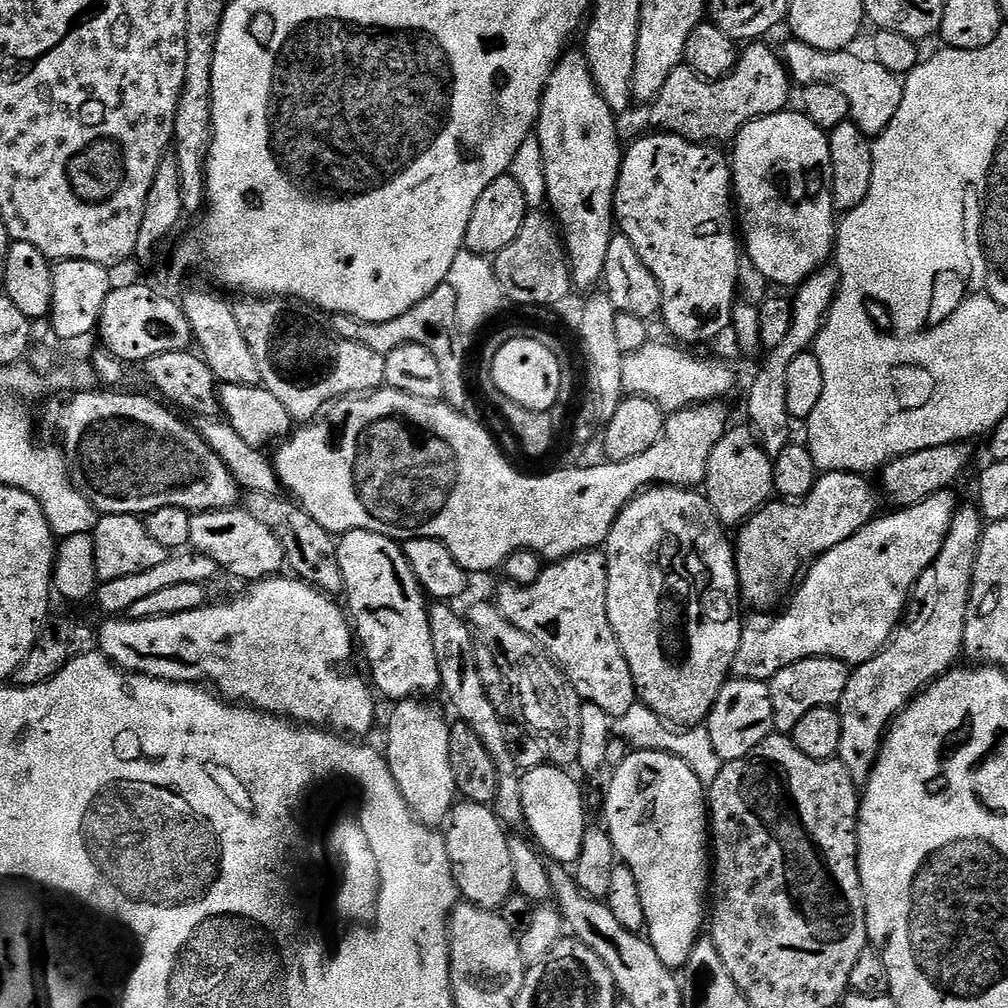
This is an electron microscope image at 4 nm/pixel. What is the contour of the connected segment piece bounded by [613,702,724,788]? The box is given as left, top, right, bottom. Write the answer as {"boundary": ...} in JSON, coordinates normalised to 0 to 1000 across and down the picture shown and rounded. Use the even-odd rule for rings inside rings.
{"boundary":[[[632,696],[624,702],[621,708],[612,711],[608,719],[608,727],[615,730],[628,745],[635,746],[663,746],[667,750],[676,751],[682,759],[688,764],[689,771],[695,779],[704,782],[711,774],[718,755],[710,744],[708,736],[704,733],[703,724],[700,720],[689,719],[678,724],[668,722],[662,715],[649,708],[641,699]]]}

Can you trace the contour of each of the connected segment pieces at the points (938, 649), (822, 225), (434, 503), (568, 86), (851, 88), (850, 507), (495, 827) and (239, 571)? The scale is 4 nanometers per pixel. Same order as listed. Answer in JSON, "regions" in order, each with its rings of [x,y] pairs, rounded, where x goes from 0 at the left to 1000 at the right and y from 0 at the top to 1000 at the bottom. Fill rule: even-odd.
{"regions":[[[[956,500],[951,501],[948,507],[945,508],[943,516],[943,525],[939,527],[939,532],[936,536],[935,546],[932,547],[932,552],[928,556],[931,559],[931,585],[925,587],[925,591],[921,593],[921,585],[906,585],[906,588],[902,594],[902,598],[906,599],[907,605],[928,605],[925,610],[923,617],[919,618],[919,621],[914,621],[911,624],[905,624],[898,622],[896,625],[890,626],[886,630],[884,636],[877,640],[877,644],[871,648],[867,653],[863,653],[858,659],[848,660],[844,664],[841,676],[839,677],[839,688],[835,688],[831,699],[831,705],[833,711],[835,712],[835,736],[833,737],[833,749],[831,753],[835,756],[835,760],[839,760],[839,764],[843,764],[843,772],[847,772],[847,776],[850,780],[856,780],[861,777],[863,768],[865,767],[865,762],[869,759],[869,753],[873,747],[873,740],[877,736],[878,729],[883,721],[883,719],[888,715],[889,711],[921,682],[925,679],[932,671],[937,670],[938,667],[943,667],[946,660],[949,658],[948,654],[953,654],[956,645],[956,626],[958,625],[958,609],[961,605],[961,589],[964,584],[965,579],[965,567],[966,567],[966,558],[969,557],[969,546],[973,538],[973,530],[976,525],[976,515],[975,509],[972,507],[969,501],[964,500],[964,502],[956,502]]],[[[779,109],[769,111],[763,115],[753,115],[751,119],[746,119],[738,124],[730,133],[728,146],[730,148],[724,151],[724,162],[726,164],[726,186],[728,188],[728,202],[732,207],[732,226],[736,231],[736,246],[740,251],[740,258],[750,265],[750,270],[754,274],[759,274],[766,282],[771,282],[774,286],[783,286],[789,288],[794,285],[798,279],[806,275],[814,266],[822,261],[829,244],[829,228],[831,225],[831,211],[827,204],[825,195],[825,158],[823,157],[823,145],[821,144],[822,132],[815,130],[804,117],[799,115],[797,110]]],[[[382,383],[376,387],[370,387],[358,392],[356,395],[338,396],[328,406],[331,416],[341,417],[341,422],[337,425],[337,434],[334,437],[332,431],[329,430],[328,423],[325,421],[306,419],[301,423],[295,424],[279,439],[283,440],[274,448],[272,463],[274,465],[274,473],[278,475],[281,487],[293,499],[297,500],[299,504],[302,504],[304,510],[308,510],[308,514],[312,514],[312,518],[315,518],[315,522],[319,522],[324,528],[340,530],[350,528],[351,526],[367,526],[371,530],[386,532],[387,535],[394,538],[400,538],[407,534],[431,534],[432,536],[437,536],[442,542],[442,546],[446,546],[446,550],[450,550],[454,562],[458,562],[461,567],[465,569],[471,569],[471,567],[488,567],[491,563],[493,566],[493,564],[499,562],[502,554],[506,550],[510,550],[510,546],[518,546],[519,544],[532,548],[544,558],[551,558],[563,552],[567,552],[570,548],[594,545],[602,537],[605,526],[609,522],[609,518],[613,514],[615,507],[627,495],[635,491],[640,484],[666,482],[668,484],[689,485],[691,482],[697,481],[698,471],[700,470],[700,458],[704,456],[704,446],[708,446],[708,442],[717,435],[718,430],[724,424],[723,418],[721,419],[722,413],[718,410],[718,403],[714,399],[703,399],[700,401],[691,401],[686,405],[679,405],[675,409],[666,410],[659,418],[657,435],[653,435],[653,438],[649,438],[649,442],[645,442],[645,446],[641,446],[641,450],[633,450],[629,454],[621,454],[621,458],[598,458],[599,460],[587,460],[584,464],[556,464],[553,468],[546,469],[545,472],[519,472],[514,465],[507,464],[504,461],[503,454],[496,449],[496,444],[488,438],[487,431],[474,418],[467,417],[464,413],[459,413],[461,411],[459,408],[447,405],[439,399],[411,395],[407,391]]],[[[561,51],[552,63],[544,84],[540,86],[540,96],[536,102],[536,118],[530,128],[530,134],[538,145],[538,161],[542,177],[543,205],[554,219],[560,235],[560,245],[563,247],[563,264],[567,268],[567,281],[572,291],[582,291],[590,287],[599,277],[601,248],[609,233],[609,207],[607,201],[611,195],[611,182],[615,172],[617,143],[611,136],[612,112],[601,105],[597,93],[589,85],[589,77],[583,68],[583,60],[578,51]]],[[[782,38],[776,48],[776,63],[791,84],[818,83],[827,85],[839,93],[845,106],[844,122],[850,123],[863,137],[877,130],[879,125],[891,113],[891,105],[895,105],[897,84],[894,76],[888,75],[879,65],[875,65],[868,58],[856,60],[848,56],[848,51],[820,52],[808,50],[808,46],[800,46],[800,42]]],[[[818,468],[811,475],[808,486],[804,486],[804,490],[799,492],[796,498],[763,498],[757,504],[753,504],[740,519],[733,521],[729,529],[731,532],[728,532],[730,568],[734,574],[737,594],[742,594],[750,602],[747,604],[762,605],[765,599],[772,598],[774,590],[787,582],[799,561],[824,544],[839,538],[839,534],[851,530],[851,526],[855,526],[863,517],[869,515],[871,488],[867,480],[865,485],[861,476],[864,475],[852,468]]],[[[456,796],[449,801],[442,814],[443,821],[440,834],[455,888],[475,901],[494,903],[512,880],[510,859],[506,859],[505,826],[501,818],[496,816],[485,799]]],[[[234,502],[193,509],[188,518],[188,541],[193,547],[204,550],[204,554],[212,554],[223,568],[241,577],[265,575],[283,563],[280,538],[276,538],[256,514]]]]}

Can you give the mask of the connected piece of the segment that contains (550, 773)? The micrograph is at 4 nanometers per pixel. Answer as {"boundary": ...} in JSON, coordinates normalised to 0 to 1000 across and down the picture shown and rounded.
{"boundary":[[[542,757],[519,767],[516,772],[520,817],[528,824],[527,832],[537,846],[556,859],[570,858],[577,847],[579,823],[585,817],[585,813],[579,811],[579,786],[563,766],[566,765]]]}

